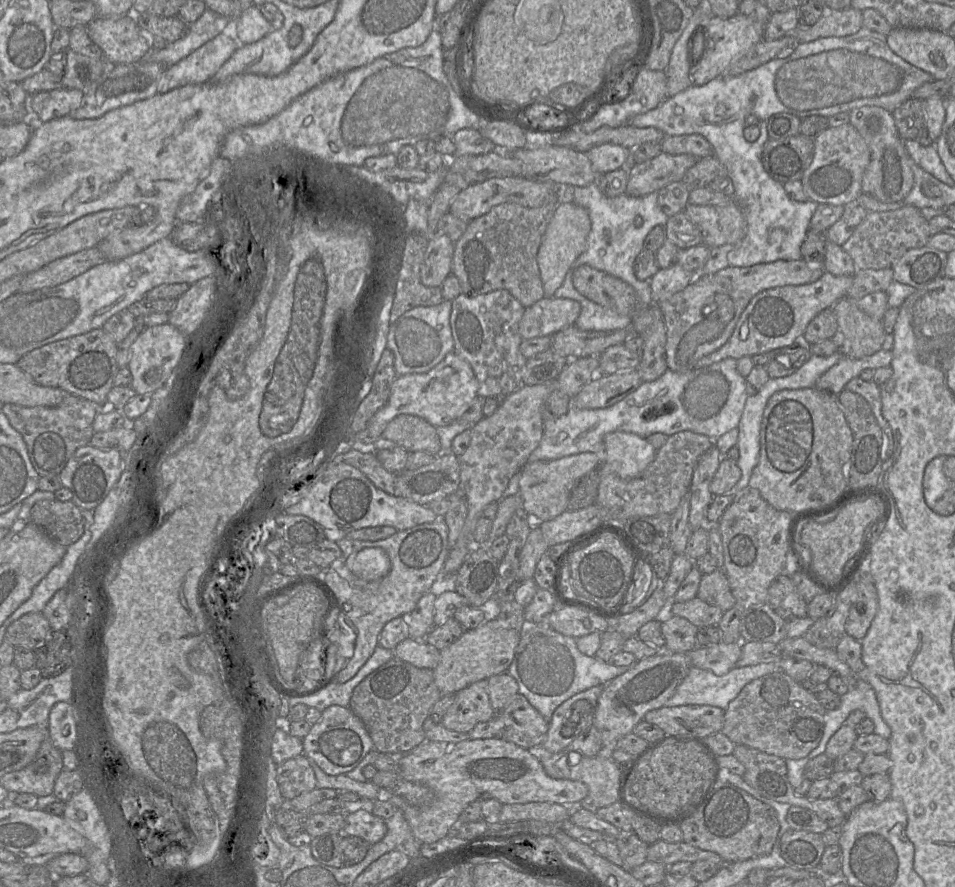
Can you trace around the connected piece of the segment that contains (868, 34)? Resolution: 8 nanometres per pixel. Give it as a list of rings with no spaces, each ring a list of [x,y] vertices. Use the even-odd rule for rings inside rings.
[[[862,27],[857,33],[850,36],[826,37],[819,38],[808,43],[799,43],[795,46],[795,50],[793,51],[793,53],[787,58],[774,58],[769,62],[738,76],[717,77],[704,85],[691,84],[689,87],[675,94],[674,96],[665,98],[656,108],[649,110],[645,113],[635,115],[627,122],[627,124],[638,128],[655,127],[660,129],[666,136],[700,134],[710,142],[710,144],[713,147],[713,155],[725,166],[725,168],[727,169],[728,176],[731,178],[733,182],[735,188],[734,199],[737,205],[739,206],[746,222],[745,236],[737,245],[737,247],[728,254],[729,266],[746,267],[759,263],[774,262],[776,260],[800,260],[802,258],[801,244],[804,241],[805,236],[810,229],[810,220],[817,208],[818,203],[810,199],[804,202],[791,200],[788,197],[783,184],[774,180],[765,171],[761,162],[761,152],[764,143],[769,140],[766,120],[771,115],[777,113],[790,113],[801,119],[811,115],[822,115],[830,117],[841,112],[849,112],[852,109],[856,109],[862,106],[879,106],[892,113],[899,105],[901,105],[903,102],[911,98],[913,92],[917,88],[919,88],[922,84],[932,80],[935,79],[928,72],[913,66],[897,54],[895,54],[888,46],[887,38],[885,35],[872,31],[868,28]],[[749,115],[755,115],[758,118],[760,118],[760,122],[758,124],[758,126],[760,127],[760,136],[754,142],[748,142],[743,135],[743,131],[745,128],[745,120]]]

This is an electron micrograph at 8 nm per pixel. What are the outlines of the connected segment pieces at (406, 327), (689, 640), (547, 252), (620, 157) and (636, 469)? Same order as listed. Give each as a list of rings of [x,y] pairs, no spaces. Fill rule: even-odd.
[[[443,300],[435,306],[417,306],[390,324],[386,348],[394,354],[397,376],[426,373],[454,351],[450,327],[451,310],[452,301]]]
[[[673,616],[661,623],[661,632],[665,639],[663,651],[688,653],[697,645],[696,633],[698,628],[687,619]]]
[[[573,201],[558,203],[542,236],[536,257],[546,297],[553,296],[563,283],[570,266],[585,251],[590,229],[589,213],[584,207]]]
[[[599,144],[586,153],[597,174],[604,174],[621,167],[629,172],[633,165],[631,150],[617,144]]]
[[[615,431],[604,436],[602,462],[621,479],[639,476],[654,460],[657,449],[632,432]]]

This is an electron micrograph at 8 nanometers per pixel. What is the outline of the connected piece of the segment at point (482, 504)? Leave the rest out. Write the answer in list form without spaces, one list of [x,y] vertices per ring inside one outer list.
[[[587,356],[569,359],[559,375],[543,384],[522,385],[517,390],[501,399],[498,409],[490,416],[482,418],[471,428],[471,441],[467,450],[458,457],[460,465],[460,493],[464,496],[468,507],[468,514],[462,531],[451,548],[444,564],[444,578],[453,577],[473,547],[473,534],[477,521],[483,510],[493,502],[499,502],[515,473],[527,463],[529,455],[538,446],[544,434],[542,404],[553,390],[561,390],[570,397],[574,397],[579,390],[599,373],[599,356]]]

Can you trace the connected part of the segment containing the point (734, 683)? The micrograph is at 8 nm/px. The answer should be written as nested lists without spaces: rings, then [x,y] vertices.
[[[759,663],[751,666],[734,667],[727,674],[718,676],[710,670],[700,669],[691,666],[687,676],[677,687],[673,696],[666,702],[666,706],[681,705],[710,705],[725,710],[729,703],[735,699],[741,690],[749,682],[758,679],[772,672],[781,672],[782,668],[778,663]]]

